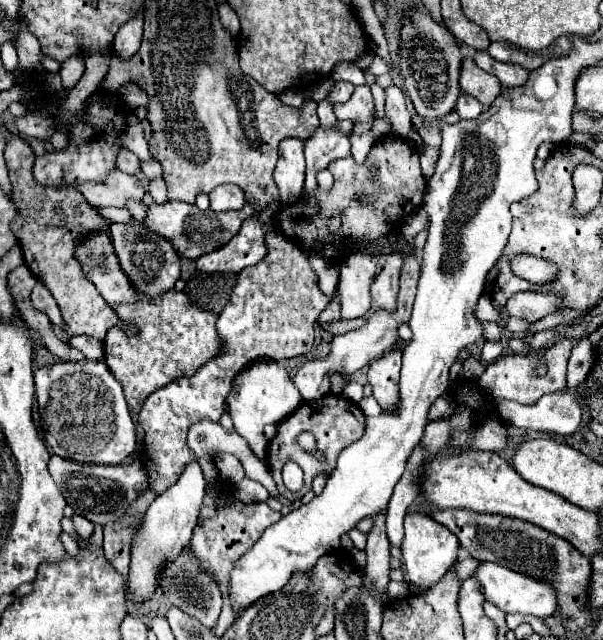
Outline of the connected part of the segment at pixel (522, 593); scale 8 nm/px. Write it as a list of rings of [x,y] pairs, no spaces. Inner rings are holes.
[[[481,563],[473,577],[483,585],[485,599],[495,603],[505,613],[529,613],[537,617],[551,617],[557,609],[555,589],[547,581],[539,581],[535,577],[515,573],[499,563]]]

